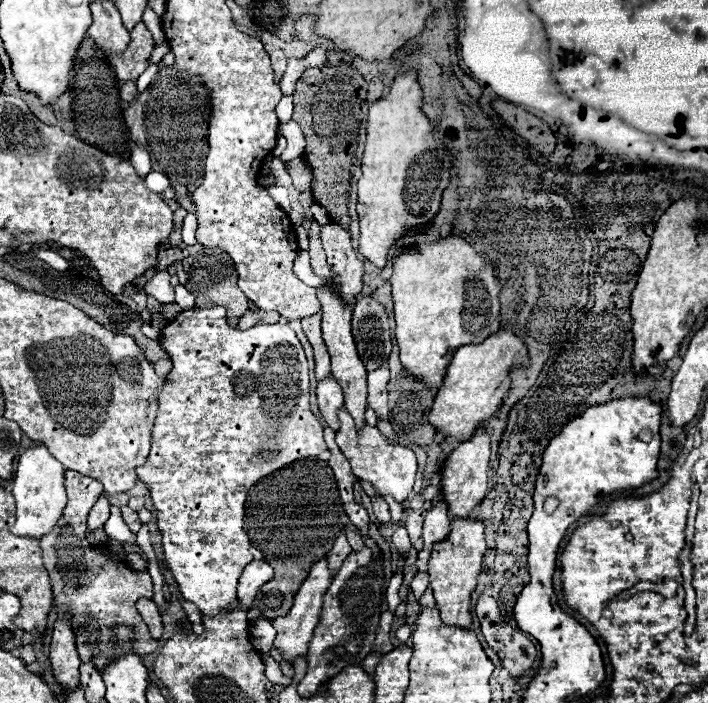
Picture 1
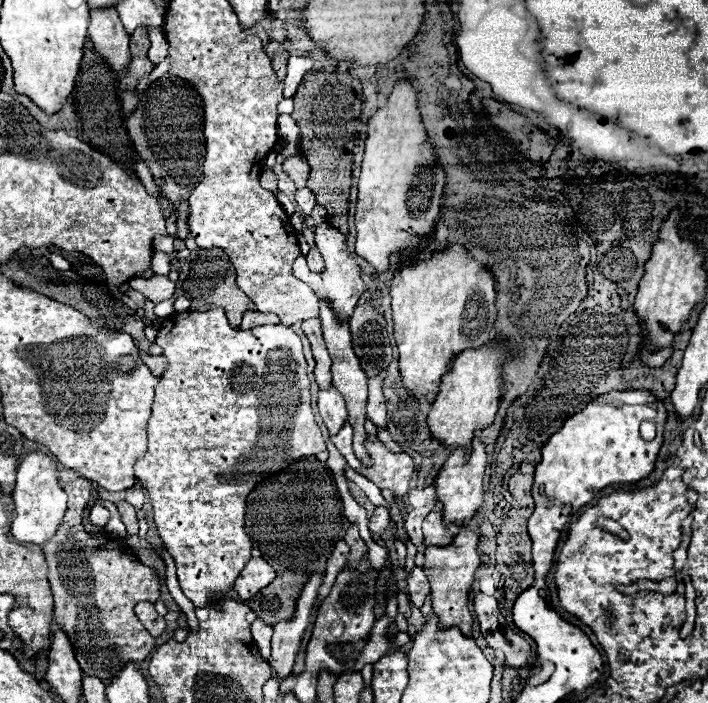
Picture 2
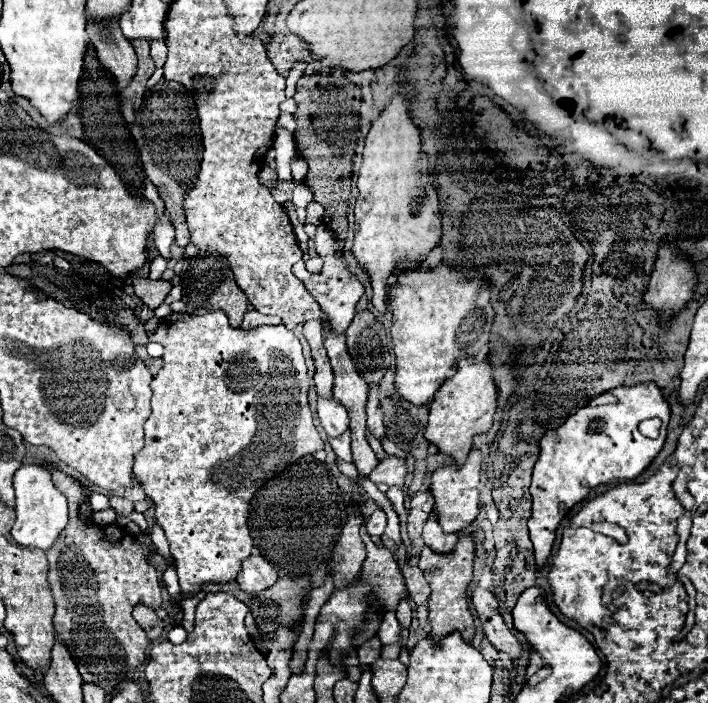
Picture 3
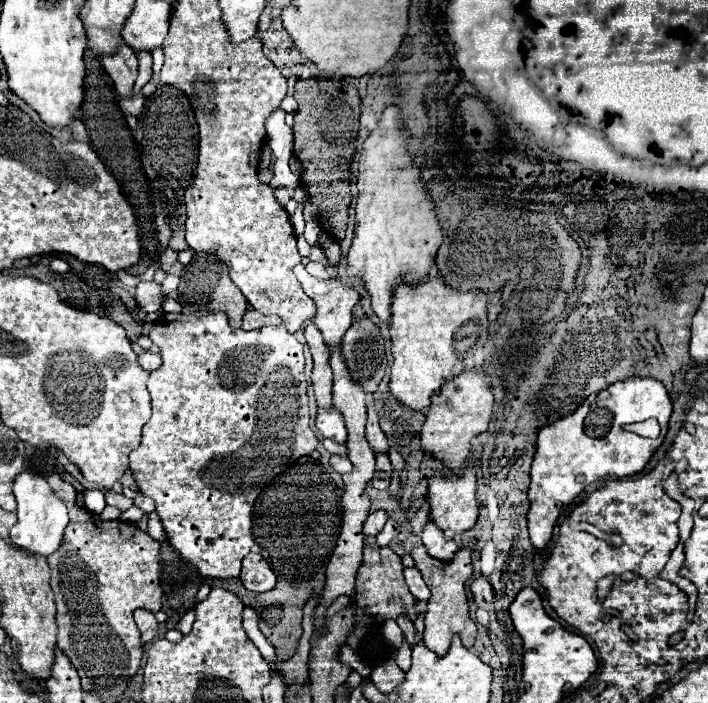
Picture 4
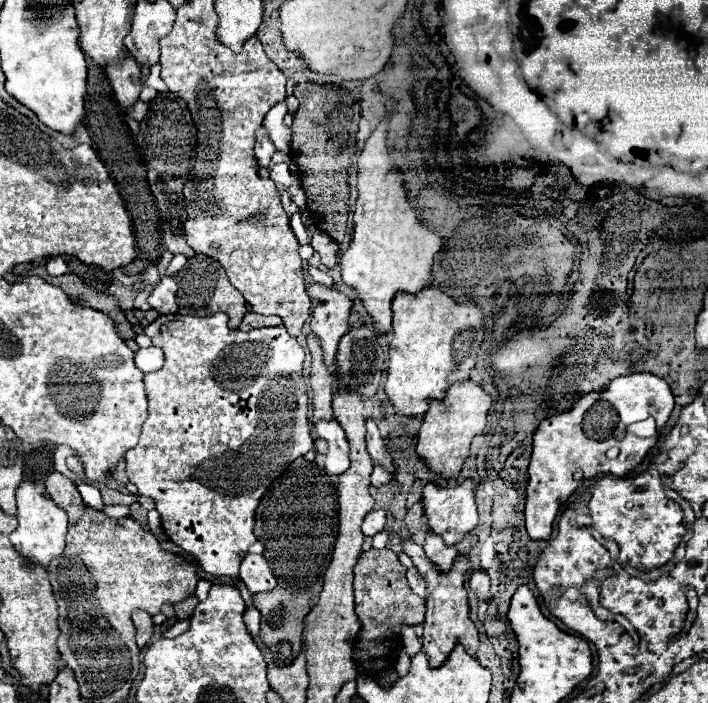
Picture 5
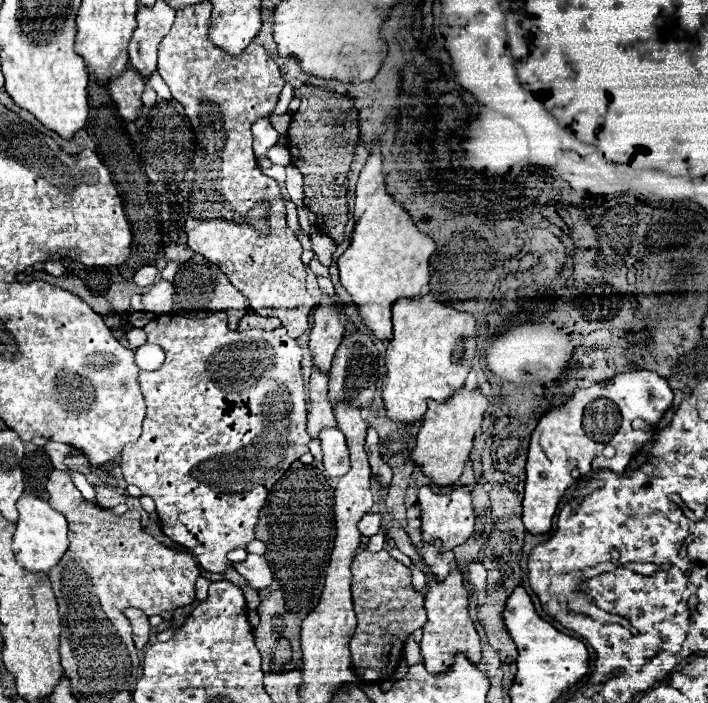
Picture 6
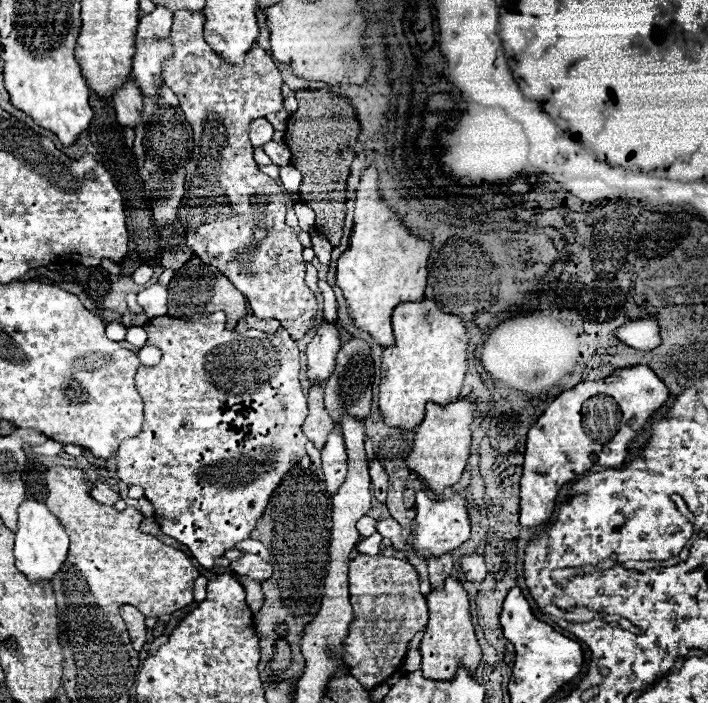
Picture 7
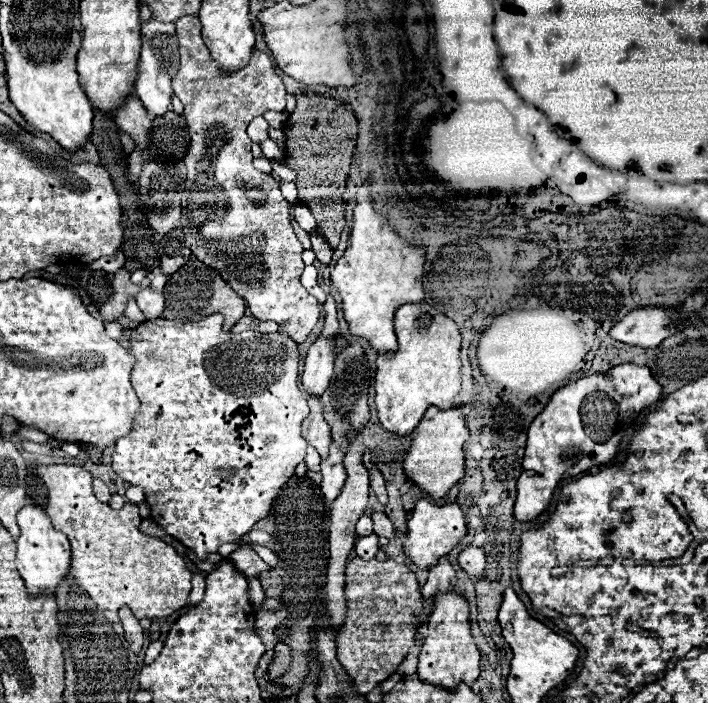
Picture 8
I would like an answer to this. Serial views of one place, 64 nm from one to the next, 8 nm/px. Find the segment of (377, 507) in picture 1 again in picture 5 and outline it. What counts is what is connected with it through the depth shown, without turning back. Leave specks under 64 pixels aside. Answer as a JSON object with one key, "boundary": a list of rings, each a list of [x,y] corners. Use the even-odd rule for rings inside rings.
{"boundary":[[[374,510],[364,518],[362,532],[364,532],[364,536],[374,536],[374,534],[382,532],[384,524],[386,524],[386,512],[384,510]]]}

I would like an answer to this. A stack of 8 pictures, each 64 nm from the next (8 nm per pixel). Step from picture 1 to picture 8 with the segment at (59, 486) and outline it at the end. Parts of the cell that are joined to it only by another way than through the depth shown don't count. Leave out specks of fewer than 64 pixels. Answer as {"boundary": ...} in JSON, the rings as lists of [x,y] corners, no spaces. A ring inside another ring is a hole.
{"boundary":[[[26,506],[20,514],[18,514],[18,526],[22,530],[20,538],[18,538],[18,554],[16,554],[16,568],[28,588],[30,596],[40,596],[40,594],[56,594],[58,584],[68,576],[70,572],[70,562],[72,562],[72,554],[70,554],[70,542],[68,538],[54,530],[48,514],[38,508],[38,506]]]}

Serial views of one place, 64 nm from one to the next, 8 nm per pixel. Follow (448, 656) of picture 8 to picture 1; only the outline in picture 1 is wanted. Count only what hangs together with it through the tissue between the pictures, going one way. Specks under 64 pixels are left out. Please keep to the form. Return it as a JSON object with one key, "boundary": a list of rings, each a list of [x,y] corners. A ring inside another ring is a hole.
{"boundary":[[[454,518],[450,536],[444,542],[436,542],[432,546],[430,560],[428,560],[428,576],[430,576],[430,588],[434,592],[436,608],[440,610],[444,624],[458,626],[458,628],[470,626],[472,622],[470,594],[476,588],[476,578],[482,570],[484,552],[486,552],[484,524],[468,518]]]}

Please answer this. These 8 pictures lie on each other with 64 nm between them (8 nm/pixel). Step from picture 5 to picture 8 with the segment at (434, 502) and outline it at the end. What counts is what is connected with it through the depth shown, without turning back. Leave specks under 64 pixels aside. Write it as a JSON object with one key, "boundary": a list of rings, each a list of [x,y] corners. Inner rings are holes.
{"boundary":[[[418,500],[406,524],[406,542],[402,546],[402,552],[414,566],[418,566],[420,570],[428,570],[442,556],[446,556],[456,544],[460,544],[464,536],[466,536],[466,520],[456,502],[446,506],[434,506],[426,500]]]}

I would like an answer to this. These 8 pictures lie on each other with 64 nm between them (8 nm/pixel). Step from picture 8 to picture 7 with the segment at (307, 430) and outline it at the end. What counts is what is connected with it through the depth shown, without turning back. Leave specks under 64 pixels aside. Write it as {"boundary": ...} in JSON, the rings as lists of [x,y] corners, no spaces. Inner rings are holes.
{"boundary":[[[312,386],[308,392],[308,418],[302,424],[302,432],[304,436],[318,448],[322,450],[326,444],[326,436],[334,430],[334,422],[328,416],[326,408],[324,408],[324,400],[322,400],[324,388],[322,386]]]}

